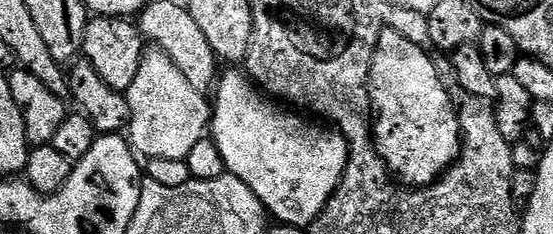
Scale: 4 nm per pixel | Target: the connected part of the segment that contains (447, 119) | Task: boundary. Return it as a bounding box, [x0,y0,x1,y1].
[370,28,462,188]

